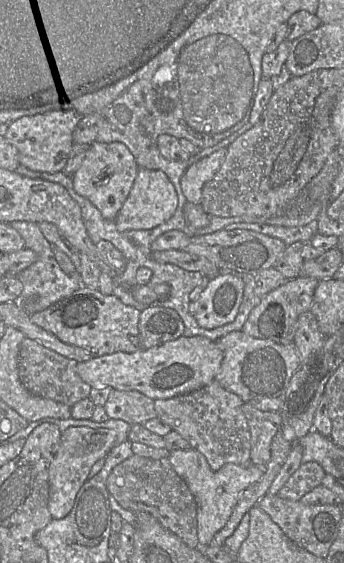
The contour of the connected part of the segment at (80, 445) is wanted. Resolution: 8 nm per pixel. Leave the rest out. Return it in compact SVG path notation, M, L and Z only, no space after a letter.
M69 427L61 433L60 446L49 467L48 510L53 519L62 519L70 513L92 466L115 448L115 438L115 431L107 428Z

